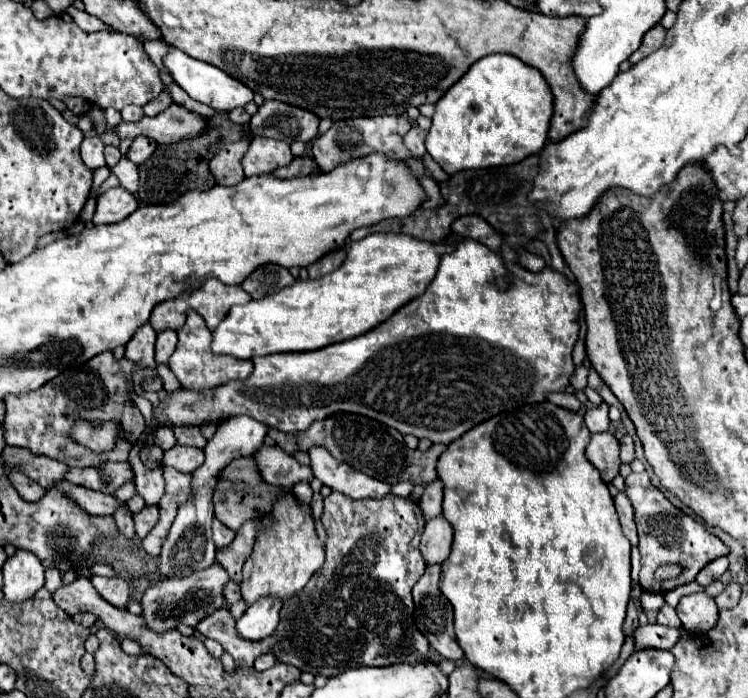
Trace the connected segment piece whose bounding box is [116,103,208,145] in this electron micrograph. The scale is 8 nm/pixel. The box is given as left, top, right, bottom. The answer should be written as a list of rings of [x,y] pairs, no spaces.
[[[172,103],[166,111],[162,111],[156,117],[142,117],[138,123],[120,123],[116,127],[116,133],[120,139],[124,137],[138,137],[146,135],[154,139],[156,143],[178,143],[180,139],[194,139],[208,127],[208,121],[202,115],[196,115],[182,105]]]

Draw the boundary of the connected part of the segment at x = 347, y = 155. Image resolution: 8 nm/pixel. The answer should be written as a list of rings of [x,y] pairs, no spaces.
[[[404,115],[396,117],[360,117],[360,119],[348,119],[348,121],[334,121],[334,125],[314,139],[314,159],[322,171],[330,171],[340,163],[346,163],[348,159],[366,157],[370,153],[394,153],[400,160],[413,158],[410,151],[404,147],[402,137],[410,129],[410,121]]]

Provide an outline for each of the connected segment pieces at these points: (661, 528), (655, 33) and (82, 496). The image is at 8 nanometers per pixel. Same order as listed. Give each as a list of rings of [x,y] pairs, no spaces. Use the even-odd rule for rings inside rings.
[[[646,471],[642,473],[630,473],[626,477],[626,495],[634,507],[634,517],[636,517],[636,525],[638,525],[638,537],[640,537],[640,553],[642,553],[642,569],[640,569],[640,585],[644,591],[660,591],[666,593],[678,585],[690,583],[694,581],[694,577],[698,575],[698,571],[702,567],[706,567],[710,561],[724,557],[730,553],[730,549],[716,537],[712,535],[702,523],[694,521],[692,517],[688,517],[686,513],[682,513],[680,509],[676,509],[660,489],[656,489],[650,483],[650,477]],[[660,565],[680,565],[682,573],[674,579],[666,579],[666,581],[658,581],[654,579],[654,571]]]
[[[662,25],[652,27],[652,29],[644,35],[642,45],[640,45],[632,55],[630,55],[630,63],[636,65],[640,59],[644,59],[644,57],[648,57],[652,51],[660,49],[660,47],[664,45],[664,37],[666,37],[666,29],[664,29]]]
[[[68,481],[56,483],[56,487],[62,489],[72,501],[76,501],[90,515],[114,515],[116,507],[126,507],[126,503],[118,501],[112,495],[104,495],[100,491],[92,491],[86,487],[76,487]]]

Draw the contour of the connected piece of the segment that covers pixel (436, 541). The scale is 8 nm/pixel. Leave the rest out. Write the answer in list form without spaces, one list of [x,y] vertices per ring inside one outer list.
[[[444,517],[428,521],[422,531],[422,543],[420,543],[420,553],[426,565],[432,563],[442,565],[450,555],[450,545],[452,545],[452,525]]]

